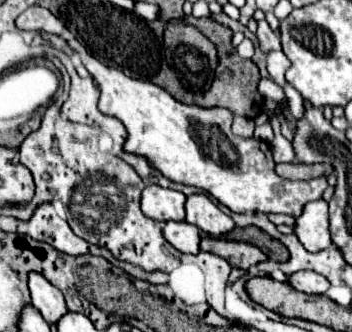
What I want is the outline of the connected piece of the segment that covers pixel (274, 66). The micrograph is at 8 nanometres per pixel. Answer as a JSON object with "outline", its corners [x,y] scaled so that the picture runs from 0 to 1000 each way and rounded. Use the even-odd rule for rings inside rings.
{"outline":[[[781,154],[781,160],[764,160],[759,166],[759,214],[770,226],[770,238],[793,256],[793,262],[810,262],[815,244],[810,244],[810,214],[821,208],[821,178],[798,160],[798,154]]]}

